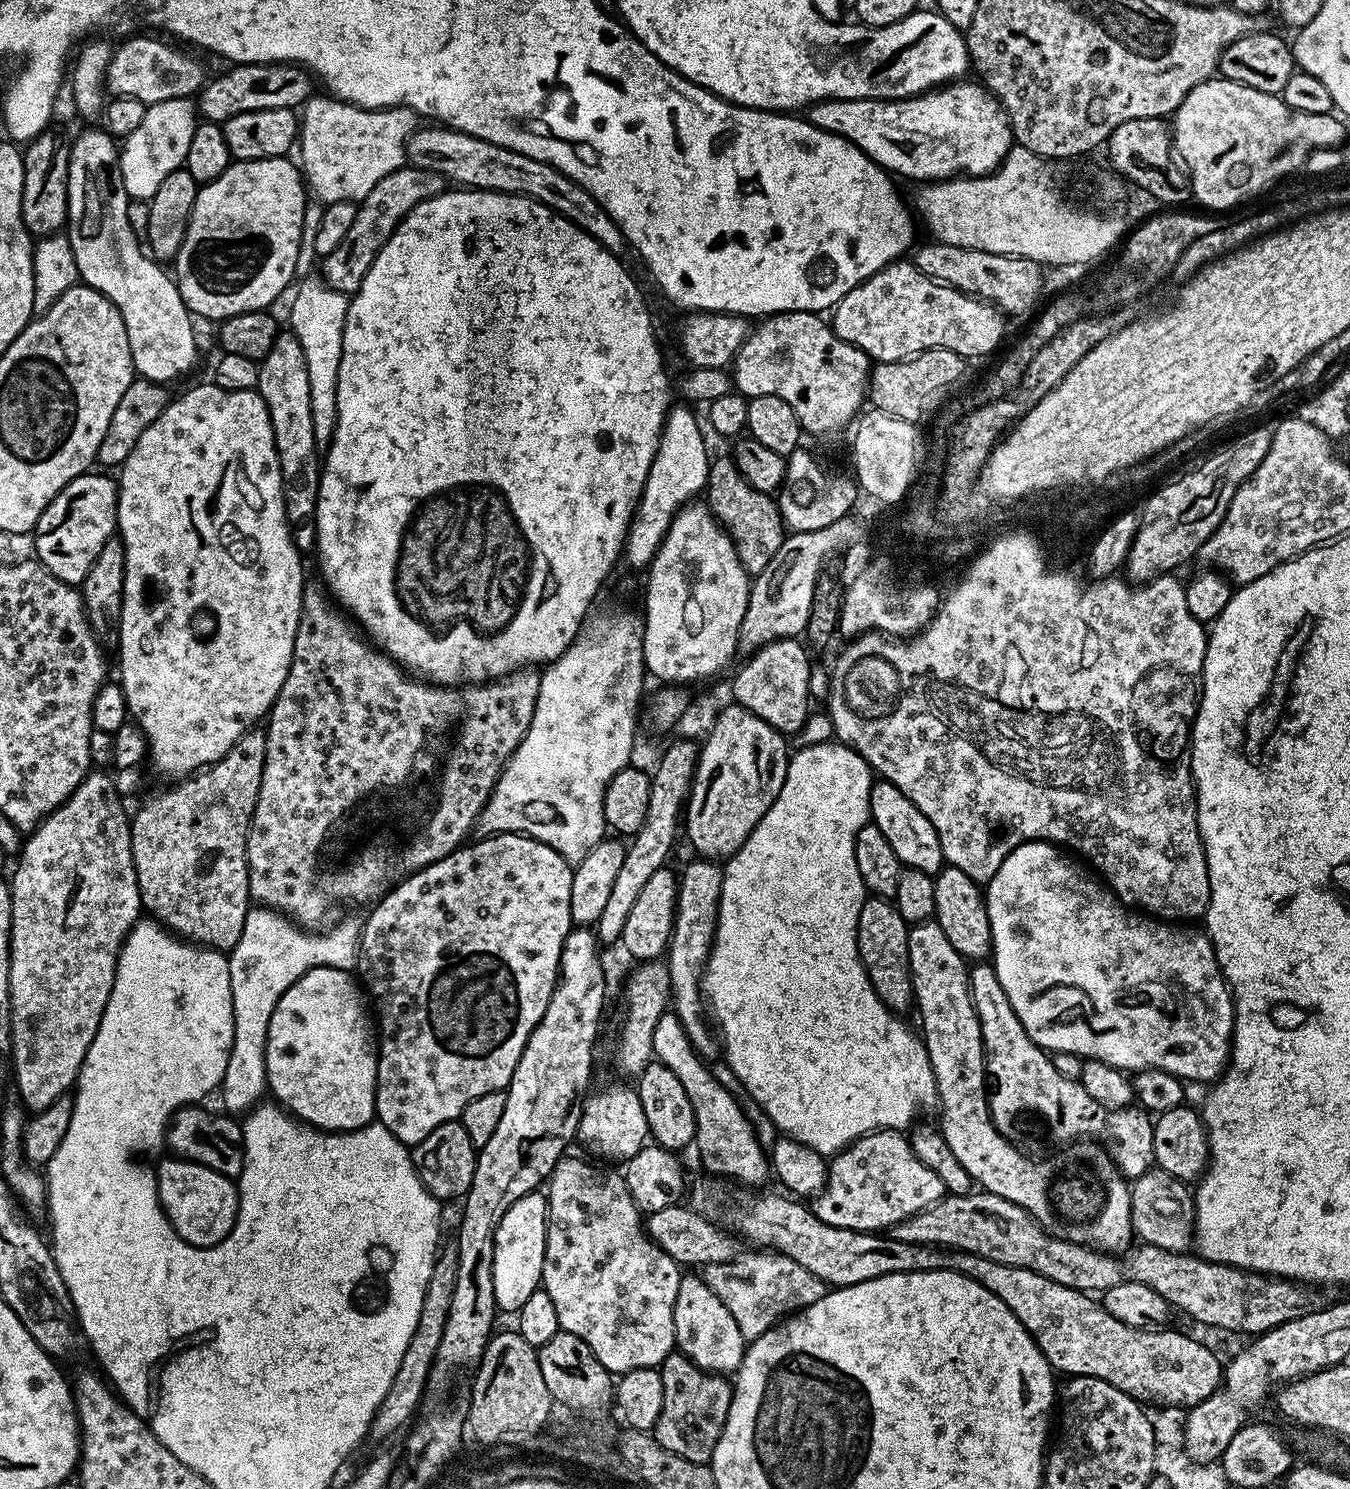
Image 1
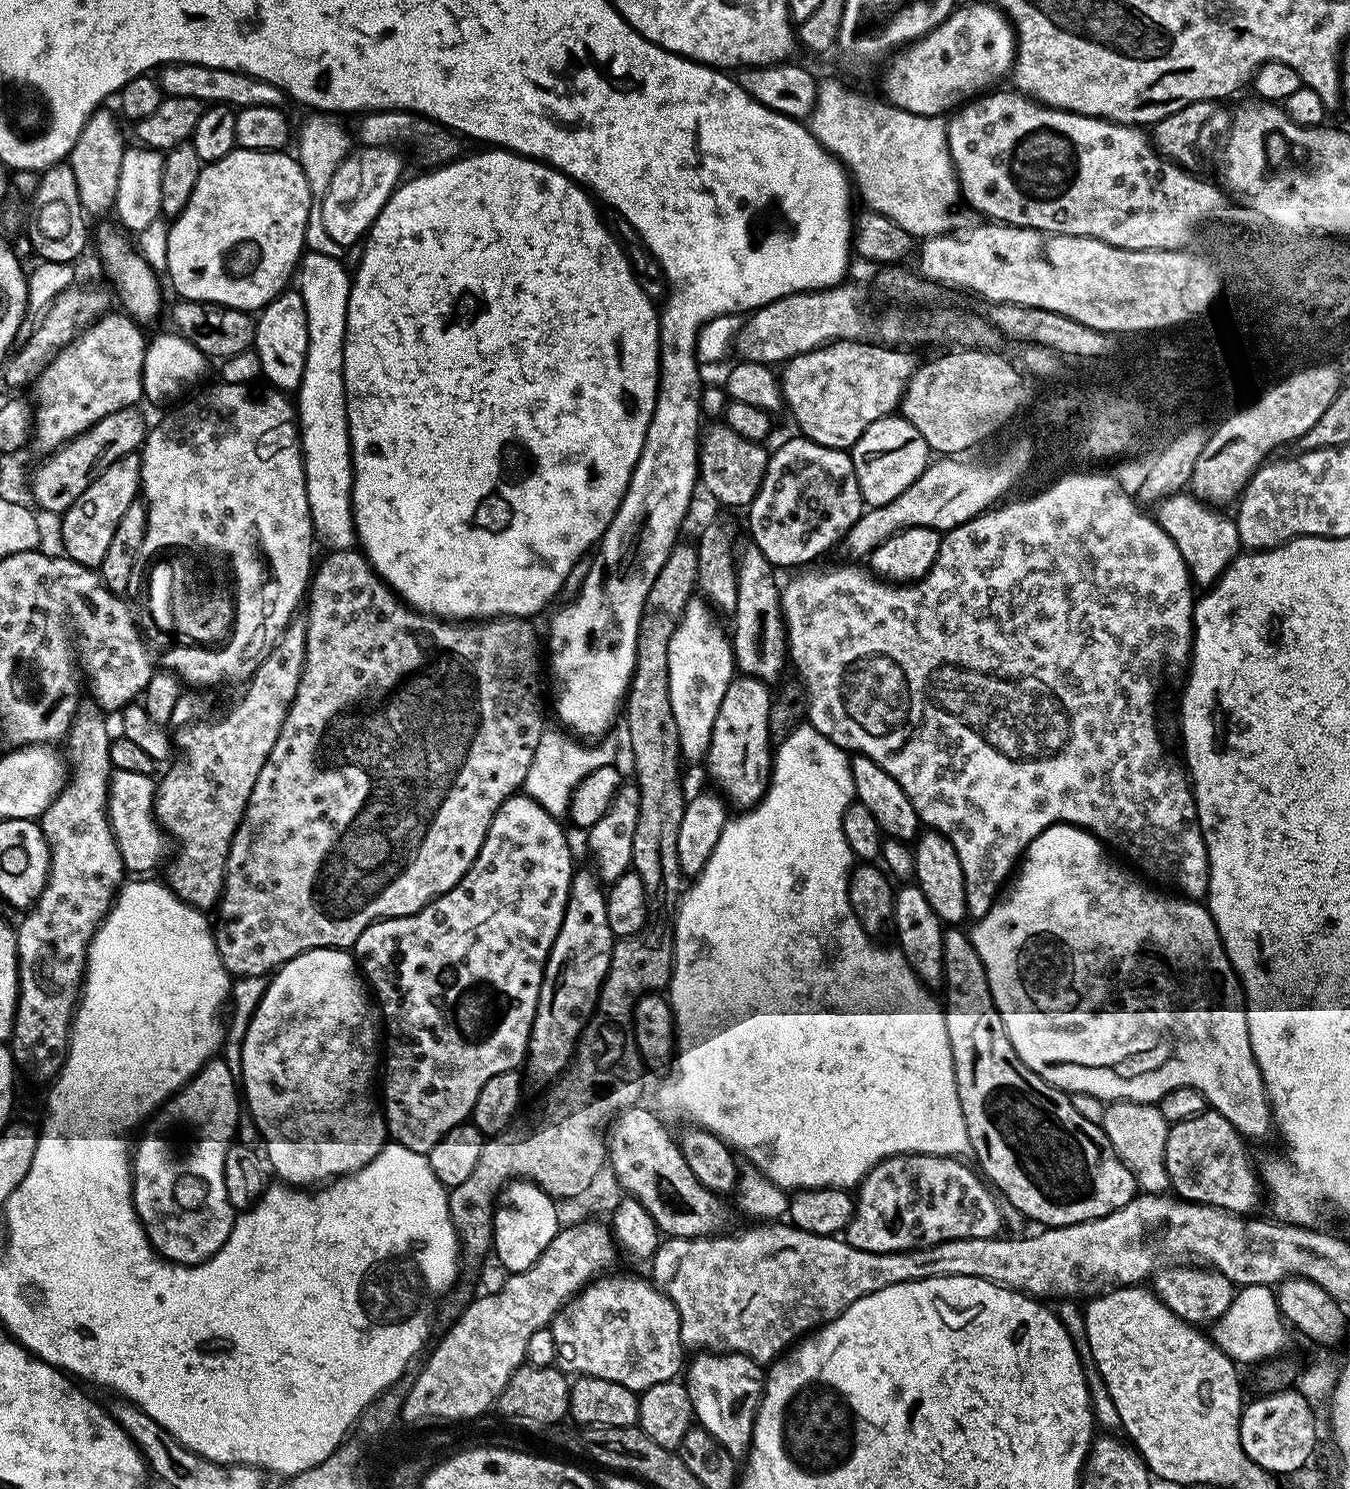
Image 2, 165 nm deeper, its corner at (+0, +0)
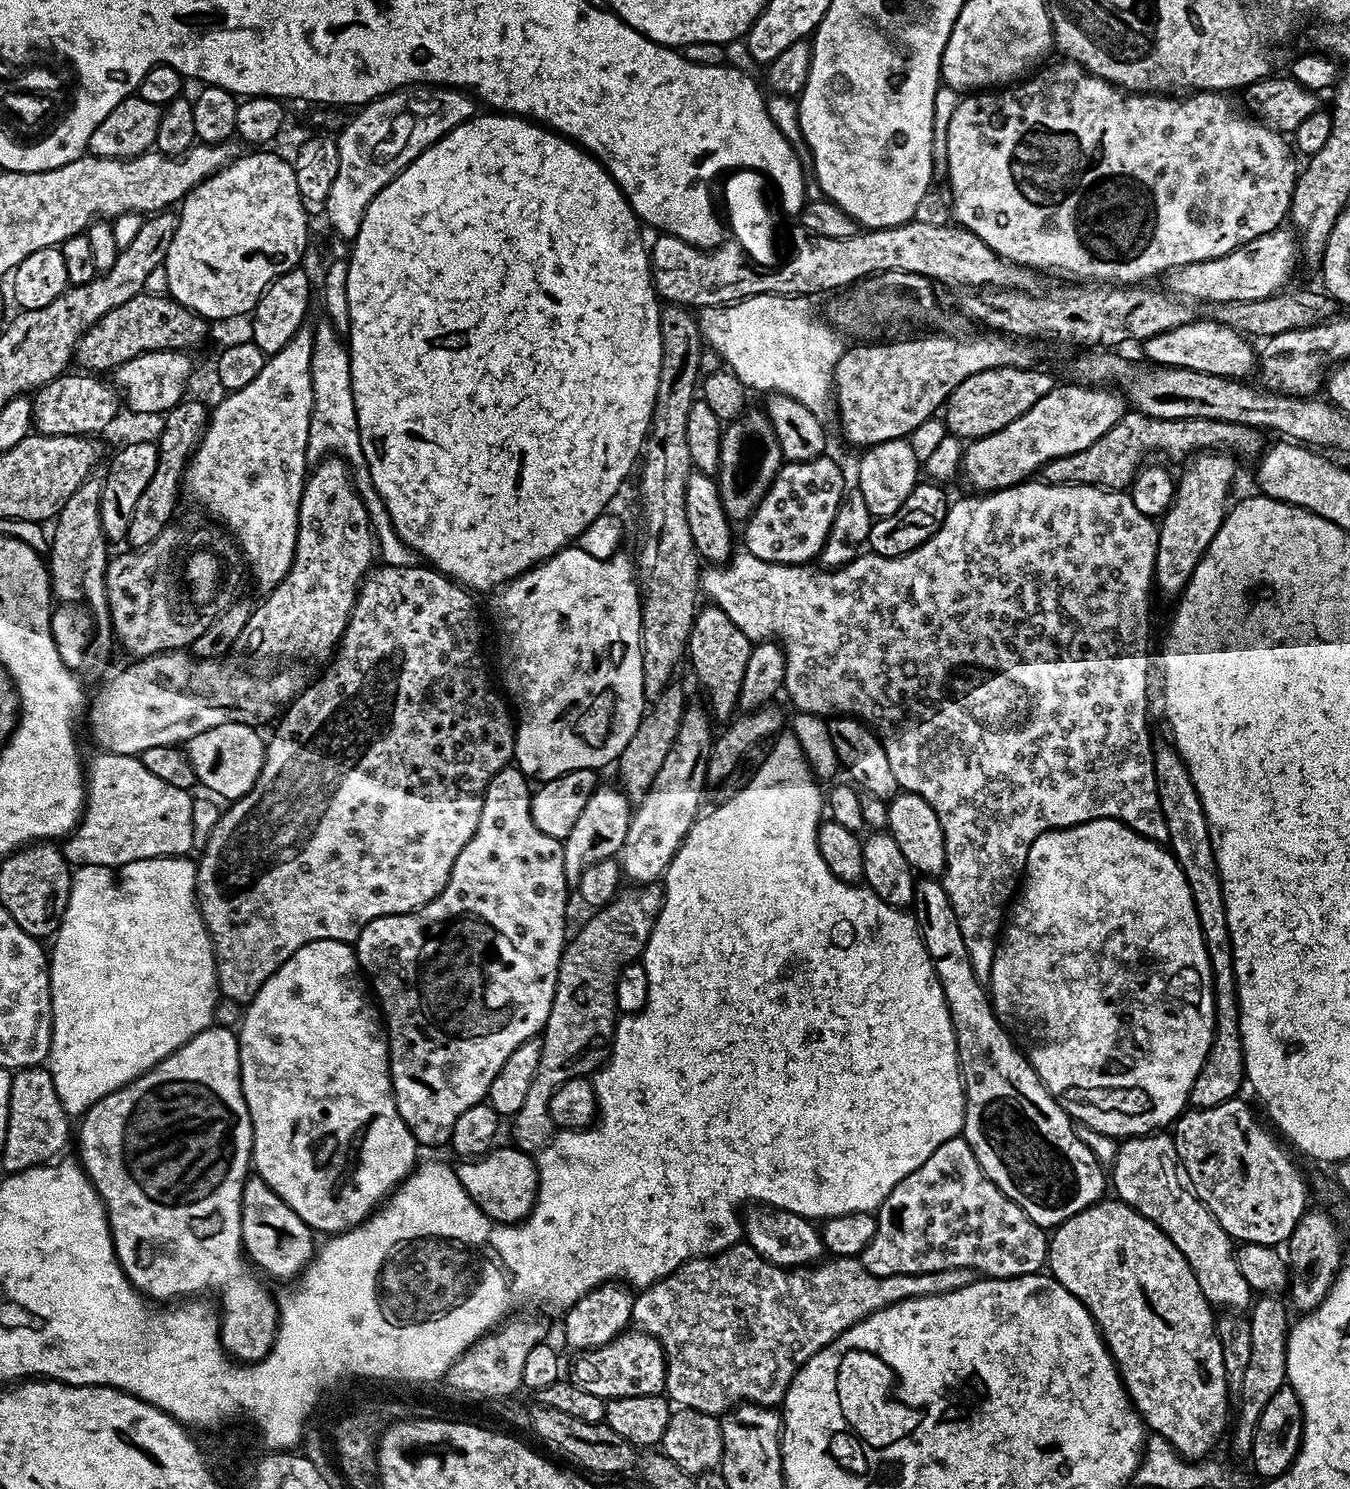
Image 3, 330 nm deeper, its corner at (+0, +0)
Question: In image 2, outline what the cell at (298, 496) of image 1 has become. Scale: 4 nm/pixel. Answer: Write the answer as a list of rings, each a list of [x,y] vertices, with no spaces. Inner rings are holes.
[[[285,290],[278,293],[265,308],[259,309],[255,322],[256,343],[254,347],[258,354],[263,379],[271,387],[278,388],[285,394],[295,393],[302,382],[308,349],[306,302],[302,302],[302,294],[299,290],[292,290],[292,292]]]

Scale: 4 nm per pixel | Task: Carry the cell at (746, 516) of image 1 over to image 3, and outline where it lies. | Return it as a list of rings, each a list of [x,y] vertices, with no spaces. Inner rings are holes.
[[[715,606],[707,607],[701,607],[697,611],[690,630],[686,656],[689,661],[692,659],[696,676],[700,679],[701,686],[708,691],[707,703],[710,705],[711,715],[731,717],[740,702],[740,683],[742,674],[746,674],[746,661],[752,653],[753,641],[748,640],[746,634],[742,634],[742,630],[738,630],[738,626],[730,622],[730,618],[726,618],[723,610]]]

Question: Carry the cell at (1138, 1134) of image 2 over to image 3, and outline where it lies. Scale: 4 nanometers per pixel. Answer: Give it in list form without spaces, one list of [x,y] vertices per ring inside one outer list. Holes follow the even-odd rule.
[[[1157,1130],[1147,1136],[1129,1136],[1121,1139],[1116,1150],[1116,1158],[1110,1164],[1110,1184],[1111,1187],[1112,1184],[1116,1187],[1115,1195],[1123,1204],[1129,1204],[1131,1208],[1138,1210],[1138,1214],[1154,1222],[1170,1238],[1170,1242],[1174,1242],[1174,1246],[1182,1250],[1209,1304],[1220,1310],[1244,1310],[1253,1303],[1252,1287],[1246,1282],[1246,1278],[1242,1278],[1242,1270],[1238,1270],[1232,1237],[1226,1234],[1226,1230],[1222,1230],[1214,1214],[1210,1214],[1208,1207],[1196,1197],[1190,1178],[1180,1164],[1176,1141],[1167,1131]]]

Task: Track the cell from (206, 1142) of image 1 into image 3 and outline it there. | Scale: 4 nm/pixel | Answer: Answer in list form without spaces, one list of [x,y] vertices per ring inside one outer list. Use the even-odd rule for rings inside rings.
[[[255,1174],[249,1175],[242,1186],[242,1206],[240,1209],[242,1210],[243,1255],[253,1265],[256,1263],[261,1268],[261,1270],[259,1269],[261,1273],[269,1272],[270,1275],[277,1276],[280,1280],[288,1280],[291,1276],[293,1278],[299,1277],[308,1267],[308,1263],[312,1261],[314,1255],[313,1229],[309,1228],[306,1222],[302,1222],[302,1218],[298,1218],[298,1214],[294,1214],[294,1210],[290,1210],[290,1206],[286,1206],[286,1202],[282,1202],[282,1198],[278,1198],[278,1194],[274,1194],[274,1190],[270,1190],[270,1186],[261,1176]]]

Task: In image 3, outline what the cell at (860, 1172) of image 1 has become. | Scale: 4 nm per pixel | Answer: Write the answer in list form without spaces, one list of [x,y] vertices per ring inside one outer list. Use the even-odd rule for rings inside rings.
[[[963,1135],[950,1138],[918,1166],[894,1190],[890,1190],[875,1213],[876,1229],[870,1246],[862,1250],[859,1259],[870,1274],[926,1274],[951,1268],[970,1268],[973,1273],[988,1278],[1006,1280],[1010,1276],[1034,1276],[1047,1265],[1049,1233],[1039,1228],[1031,1218],[982,1170],[974,1150],[964,1141]]]

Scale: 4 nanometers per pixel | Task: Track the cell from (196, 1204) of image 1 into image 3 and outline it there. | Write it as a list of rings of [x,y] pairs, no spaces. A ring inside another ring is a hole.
[[[209,1026],[203,1028],[194,1038],[190,1038],[181,1048],[174,1050],[162,1062],[158,1062],[148,1072],[141,1074],[126,1086],[114,1090],[94,1102],[79,1117],[80,1133],[75,1133],[74,1142],[80,1147],[78,1163],[88,1176],[88,1181],[96,1188],[108,1214],[108,1225],[112,1235],[112,1245],[116,1251],[118,1262],[126,1274],[126,1278],[140,1291],[140,1295],[152,1302],[172,1302],[177,1298],[192,1298],[204,1294],[209,1288],[220,1295],[218,1311],[220,1317],[220,1340],[228,1355],[237,1362],[255,1362],[272,1349],[276,1340],[278,1323],[278,1304],[266,1289],[260,1285],[261,1277],[248,1276],[249,1265],[242,1259],[242,1186],[250,1175],[252,1163],[252,1123],[248,1107],[240,1085],[240,1041],[237,1033],[228,1028]]]

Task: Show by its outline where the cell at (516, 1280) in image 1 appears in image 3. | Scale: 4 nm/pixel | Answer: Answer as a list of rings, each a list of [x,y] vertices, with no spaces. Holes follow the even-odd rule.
[[[515,1146],[508,1148],[493,1147],[492,1151],[487,1152],[471,1162],[464,1162],[456,1168],[456,1177],[462,1182],[466,1194],[473,1202],[484,1211],[492,1220],[499,1224],[517,1225],[521,1220],[527,1220],[532,1212],[532,1207],[536,1204],[536,1162],[529,1153],[522,1151]]]

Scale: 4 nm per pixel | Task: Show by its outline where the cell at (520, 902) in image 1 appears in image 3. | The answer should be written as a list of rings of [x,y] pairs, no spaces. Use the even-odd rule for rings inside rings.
[[[515,766],[503,768],[501,772],[494,774],[494,778],[489,782],[488,789],[484,795],[484,801],[482,802],[482,818],[478,818],[478,828],[474,830],[470,842],[466,842],[466,846],[462,846],[462,854],[458,854],[458,862],[454,862],[454,870],[450,874],[450,878],[446,882],[446,886],[443,890],[439,892],[429,904],[423,904],[421,908],[416,908],[413,912],[403,912],[397,916],[374,918],[362,930],[362,934],[359,938],[354,941],[356,958],[360,961],[363,975],[370,985],[375,999],[378,1001],[378,1007],[382,1013],[382,1020],[386,1025],[386,1035],[388,1038],[388,1070],[392,1073],[392,1093],[396,1099],[398,1114],[402,1114],[406,1126],[414,1134],[416,1143],[420,1146],[424,1146],[424,1144],[447,1145],[452,1139],[452,1127],[454,1126],[454,1122],[458,1122],[458,1114],[463,1114],[466,1110],[470,1110],[470,1106],[481,1103],[481,1101],[487,1097],[490,1082],[494,1082],[494,1074],[498,1074],[498,1070],[502,1070],[502,1062],[506,1062],[506,1058],[510,1058],[510,1054],[514,1054],[514,1050],[518,1050],[518,1046],[522,1046],[522,1042],[526,1042],[527,1040],[533,1039],[537,1034],[543,1033],[544,1023],[550,1018],[550,1006],[554,1002],[558,970],[562,966],[562,957],[566,952],[566,944],[564,948],[564,915],[568,912],[568,892],[570,892],[570,885],[566,882],[566,874],[564,873],[564,867],[562,866],[562,854],[564,853],[563,843],[554,838],[550,838],[550,834],[542,834],[542,830],[538,830],[538,826],[534,826],[534,818],[532,817],[532,792],[530,791],[530,787],[528,788],[528,784],[530,784],[529,777],[525,776],[524,773]]]

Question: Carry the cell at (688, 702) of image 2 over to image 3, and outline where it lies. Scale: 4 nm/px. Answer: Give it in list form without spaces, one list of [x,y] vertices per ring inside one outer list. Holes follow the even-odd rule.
[[[685,707],[674,746],[670,746],[670,754],[666,754],[666,759],[662,761],[658,778],[654,778],[650,790],[646,790],[642,802],[635,805],[632,821],[626,830],[626,842],[618,859],[623,875],[632,879],[629,881],[659,881],[679,850],[680,843],[692,829],[692,823],[701,815],[700,799],[706,796],[708,752],[714,739],[711,722],[707,707]]]

